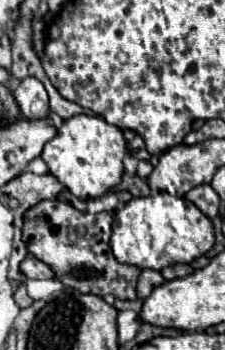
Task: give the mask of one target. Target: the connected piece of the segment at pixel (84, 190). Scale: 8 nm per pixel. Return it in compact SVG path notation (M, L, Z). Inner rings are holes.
M86 114L68 118L42 150L42 160L48 164L50 174L54 174L60 184L80 200L98 198L118 186L124 174L124 156L126 140L122 136L122 130L98 116Z

